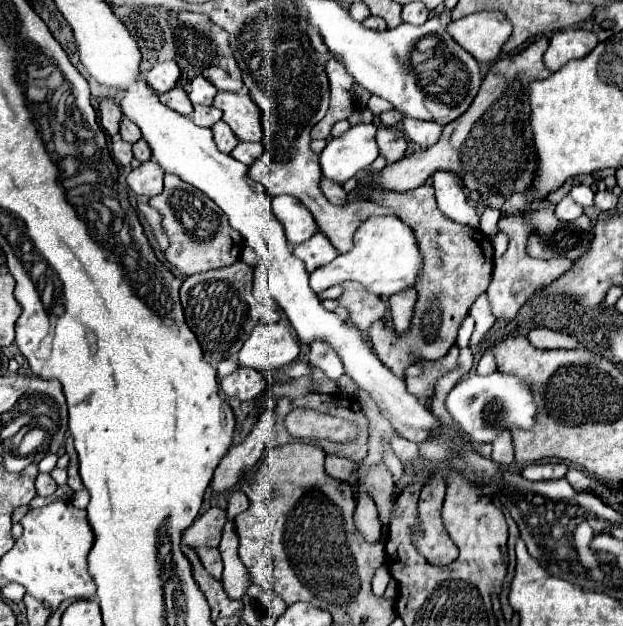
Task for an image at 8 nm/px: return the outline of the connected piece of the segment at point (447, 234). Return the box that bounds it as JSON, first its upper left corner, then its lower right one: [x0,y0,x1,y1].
[363,181,493,377]

